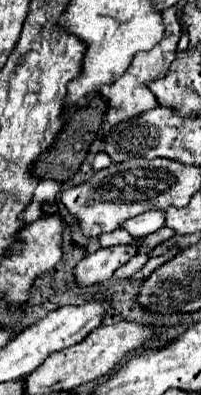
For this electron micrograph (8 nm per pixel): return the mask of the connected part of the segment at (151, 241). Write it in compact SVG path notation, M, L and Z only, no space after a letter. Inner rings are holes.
M162 227L160 231L156 231L156 233L152 233L152 235L148 235L148 237L142 237L142 239L138 239L138 243L140 243L140 247L156 247L156 245L160 245L160 243L166 241L166 239L170 239L170 229L168 227Z

